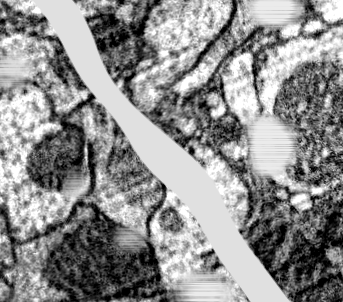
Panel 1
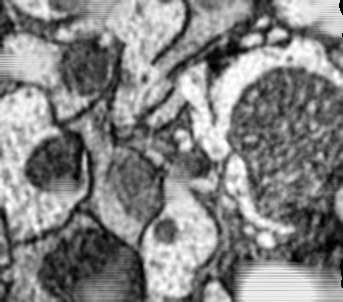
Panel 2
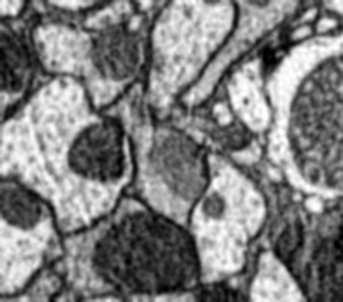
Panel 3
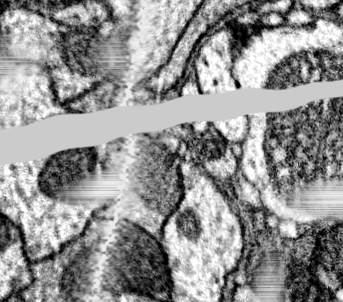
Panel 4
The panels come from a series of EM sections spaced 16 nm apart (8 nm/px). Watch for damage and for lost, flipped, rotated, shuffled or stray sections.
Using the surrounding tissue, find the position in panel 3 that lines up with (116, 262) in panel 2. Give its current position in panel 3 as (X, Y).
(168, 243)

